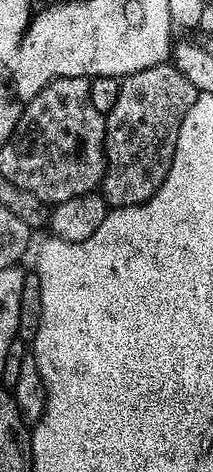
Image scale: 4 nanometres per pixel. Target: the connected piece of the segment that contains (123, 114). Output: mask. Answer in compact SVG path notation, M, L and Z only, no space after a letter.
M161 65L136 71L132 75L120 79L118 101L114 109L106 116L104 133L104 178L102 194L109 208L129 207L145 203L162 185L166 173L172 164L172 158L178 145L178 129L197 97L197 90L182 73L175 69L167 71L167 66Z

